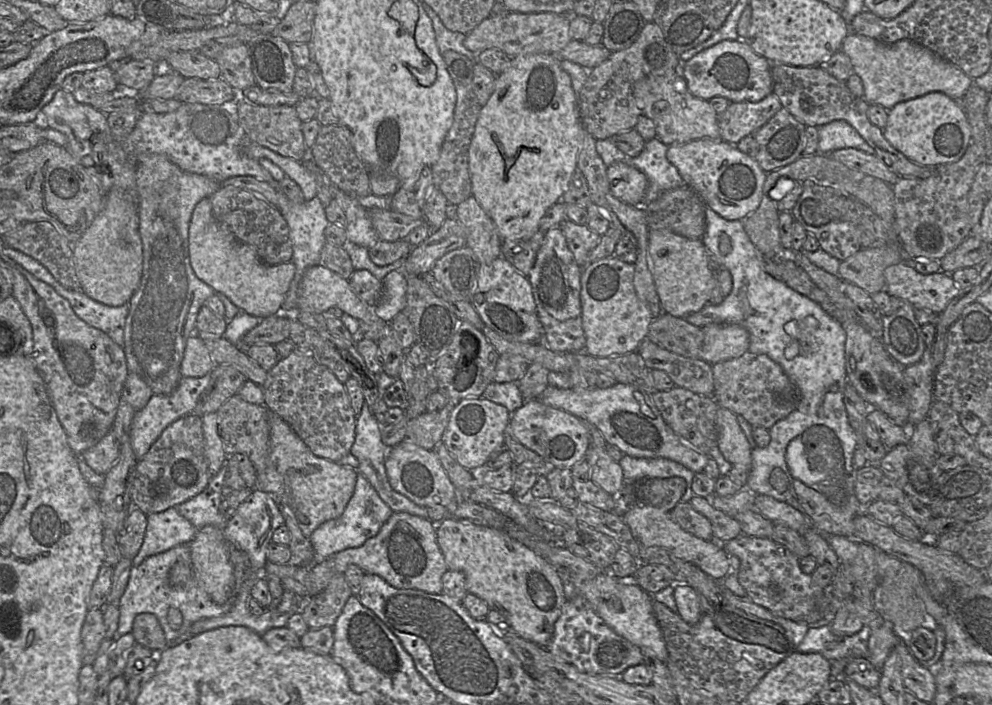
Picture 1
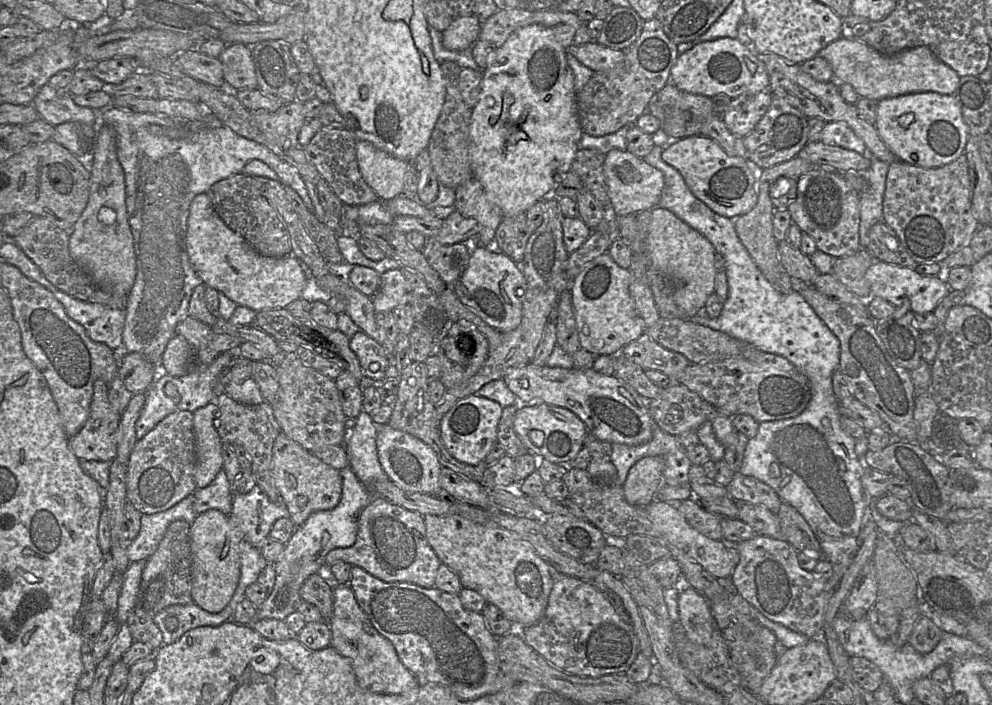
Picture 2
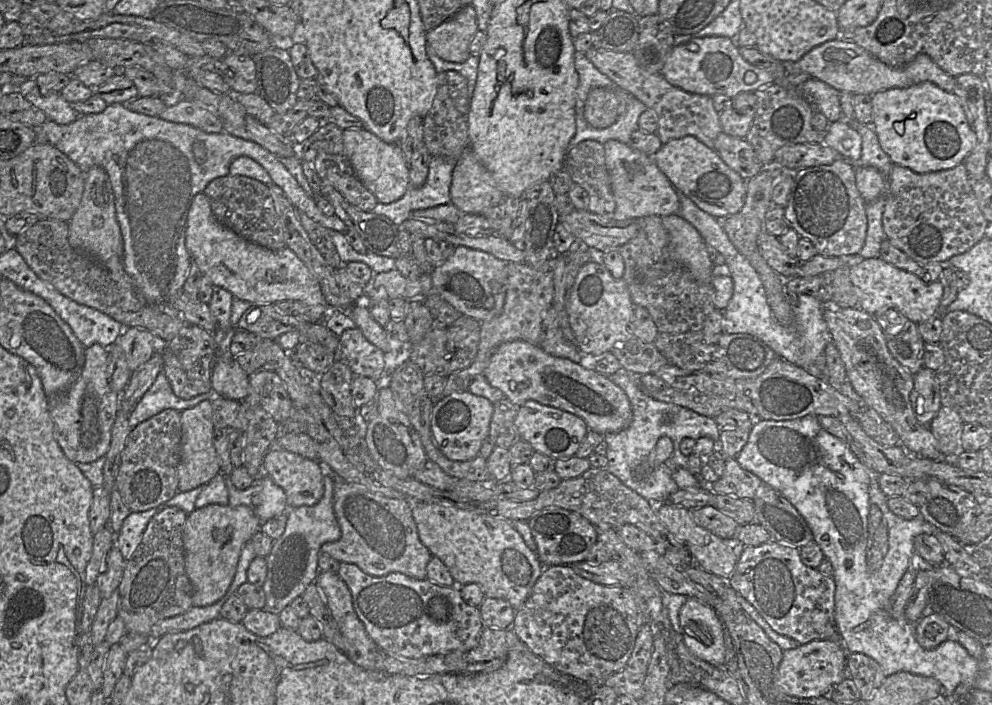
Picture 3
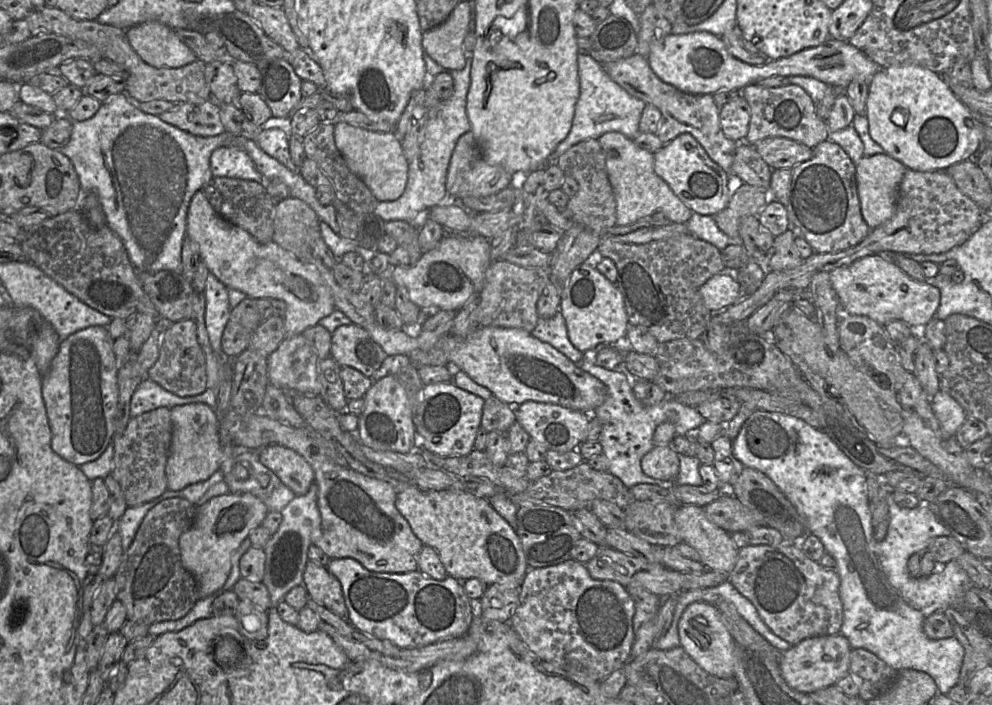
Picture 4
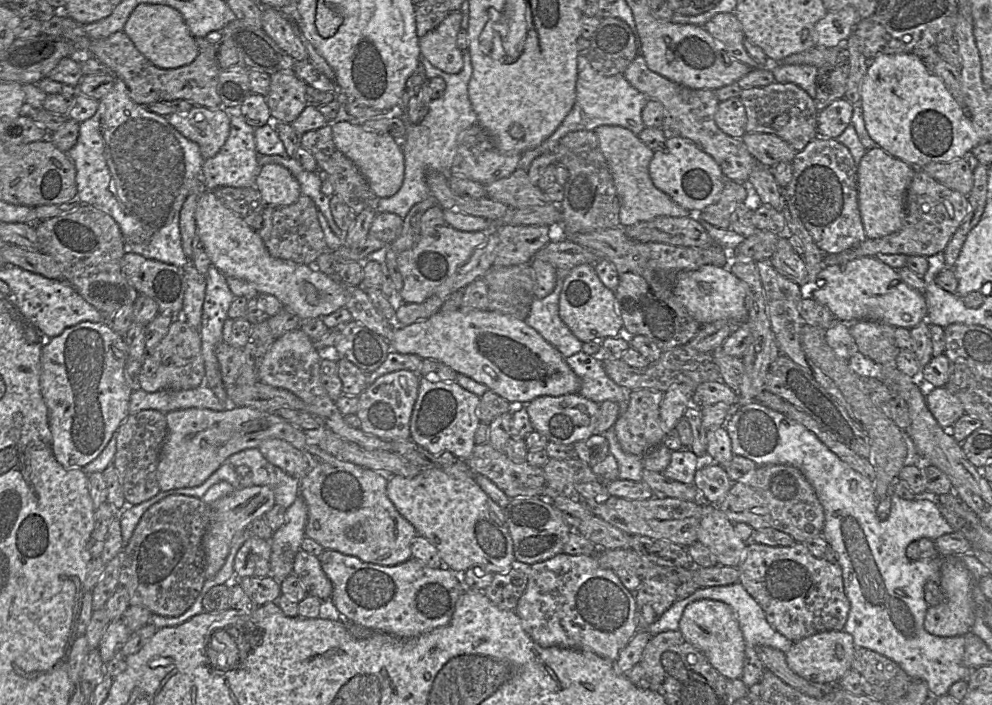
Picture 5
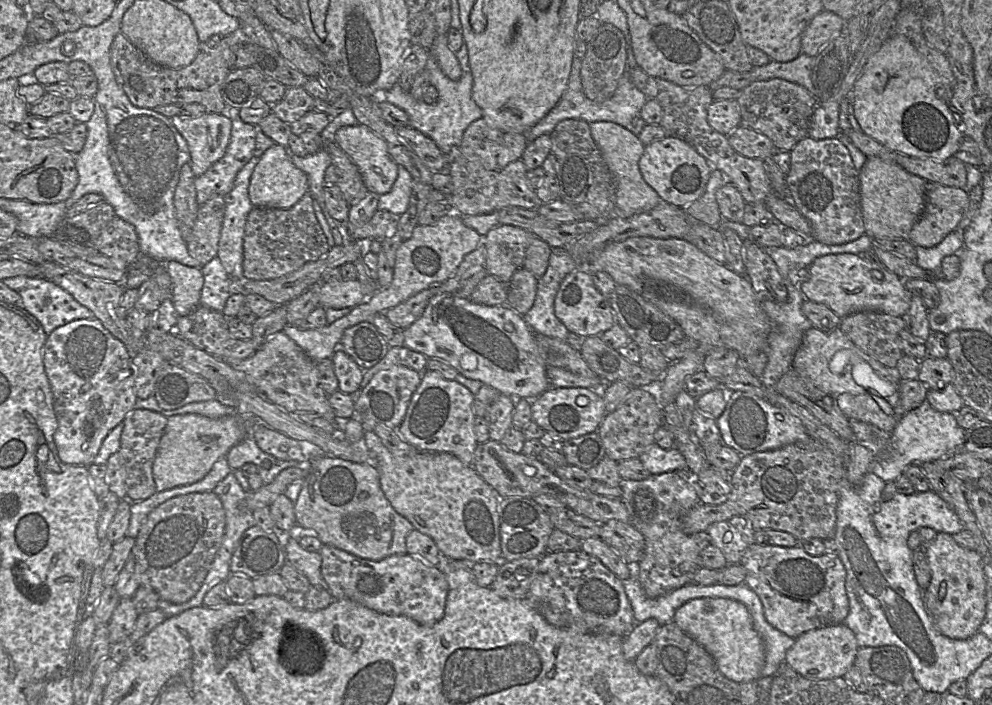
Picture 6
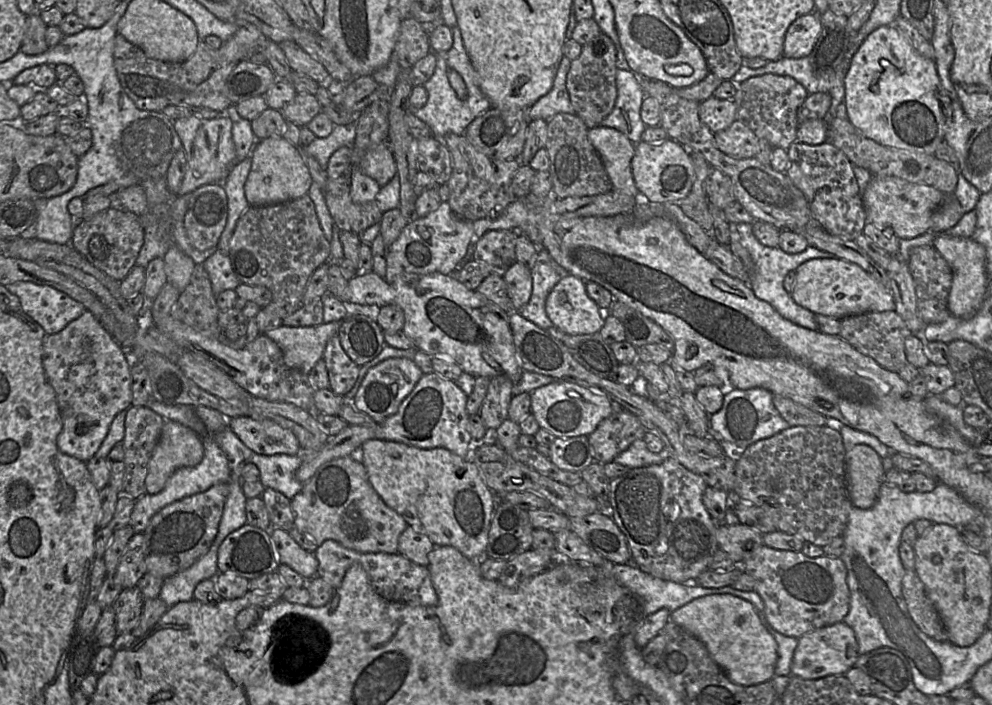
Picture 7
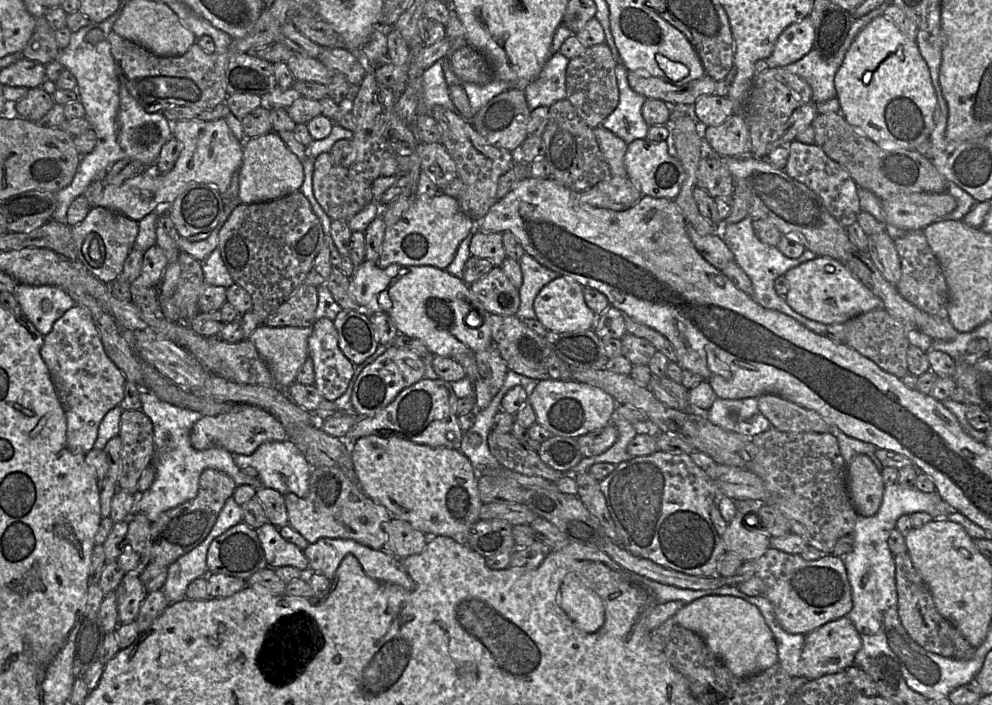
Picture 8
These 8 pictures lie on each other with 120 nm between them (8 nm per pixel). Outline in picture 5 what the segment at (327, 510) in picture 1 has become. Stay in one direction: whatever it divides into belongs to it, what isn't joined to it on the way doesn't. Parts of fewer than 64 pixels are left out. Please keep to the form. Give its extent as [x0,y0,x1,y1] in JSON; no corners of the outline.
[259,439,308,479]

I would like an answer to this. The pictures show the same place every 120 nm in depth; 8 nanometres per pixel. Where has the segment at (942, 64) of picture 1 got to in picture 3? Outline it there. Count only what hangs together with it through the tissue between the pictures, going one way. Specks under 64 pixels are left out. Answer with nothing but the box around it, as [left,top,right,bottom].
[783,38,955,95]

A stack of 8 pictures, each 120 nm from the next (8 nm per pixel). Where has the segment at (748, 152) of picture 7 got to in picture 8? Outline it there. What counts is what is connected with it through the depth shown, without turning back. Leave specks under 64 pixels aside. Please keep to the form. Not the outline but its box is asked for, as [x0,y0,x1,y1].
[703,113,751,157]

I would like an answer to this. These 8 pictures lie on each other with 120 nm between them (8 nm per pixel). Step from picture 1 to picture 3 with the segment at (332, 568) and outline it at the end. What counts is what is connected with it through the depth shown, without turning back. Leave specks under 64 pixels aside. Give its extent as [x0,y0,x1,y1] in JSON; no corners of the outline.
[320,477,432,580]

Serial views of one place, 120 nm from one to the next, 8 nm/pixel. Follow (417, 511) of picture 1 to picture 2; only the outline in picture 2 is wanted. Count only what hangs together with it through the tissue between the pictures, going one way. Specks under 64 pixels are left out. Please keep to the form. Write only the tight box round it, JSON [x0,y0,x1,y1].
[344,410,388,495]

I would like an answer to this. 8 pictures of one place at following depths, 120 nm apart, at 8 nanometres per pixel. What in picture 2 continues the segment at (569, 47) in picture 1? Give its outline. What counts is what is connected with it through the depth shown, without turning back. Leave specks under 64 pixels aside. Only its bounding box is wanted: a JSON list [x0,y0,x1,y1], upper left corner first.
[568,41,625,72]

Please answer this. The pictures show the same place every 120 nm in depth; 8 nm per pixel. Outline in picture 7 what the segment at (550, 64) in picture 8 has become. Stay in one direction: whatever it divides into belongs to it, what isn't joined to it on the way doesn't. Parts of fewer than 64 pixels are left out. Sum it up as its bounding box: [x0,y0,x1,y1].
[526,56,575,124]

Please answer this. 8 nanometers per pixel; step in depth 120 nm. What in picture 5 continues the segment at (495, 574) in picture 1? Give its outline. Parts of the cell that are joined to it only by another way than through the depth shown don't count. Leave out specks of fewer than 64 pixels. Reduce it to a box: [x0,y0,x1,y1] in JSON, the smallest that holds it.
[387,468,515,574]

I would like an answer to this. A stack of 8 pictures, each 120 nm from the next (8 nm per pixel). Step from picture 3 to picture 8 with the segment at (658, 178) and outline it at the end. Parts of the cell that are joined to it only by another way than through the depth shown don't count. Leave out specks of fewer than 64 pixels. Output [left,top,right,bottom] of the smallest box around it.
[593,125,628,176]

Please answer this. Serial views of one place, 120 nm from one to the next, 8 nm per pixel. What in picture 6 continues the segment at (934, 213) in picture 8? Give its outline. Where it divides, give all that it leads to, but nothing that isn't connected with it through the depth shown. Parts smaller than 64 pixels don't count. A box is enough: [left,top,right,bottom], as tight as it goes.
[859,157,926,240]

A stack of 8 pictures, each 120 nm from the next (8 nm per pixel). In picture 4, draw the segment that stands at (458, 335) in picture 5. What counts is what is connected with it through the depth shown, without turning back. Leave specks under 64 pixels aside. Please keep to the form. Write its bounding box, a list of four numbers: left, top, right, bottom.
[365,323,607,413]

